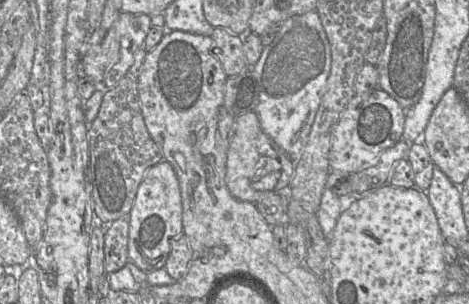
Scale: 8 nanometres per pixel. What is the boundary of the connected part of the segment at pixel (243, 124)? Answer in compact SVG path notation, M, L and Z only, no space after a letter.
M255 111L235 117L234 135L227 150L225 175L226 186L234 198L255 204L265 196L277 194L290 185L294 169L295 161L265 134Z

